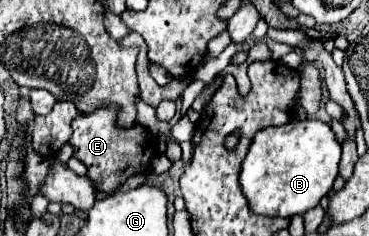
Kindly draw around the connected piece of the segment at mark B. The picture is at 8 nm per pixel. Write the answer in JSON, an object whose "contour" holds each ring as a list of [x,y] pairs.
{"contour":[[[307,118],[307,120],[291,120],[285,126],[269,126],[257,132],[251,142],[247,158],[243,160],[241,188],[255,214],[291,218],[295,214],[305,214],[307,210],[315,208],[319,200],[333,188],[333,182],[339,174],[337,170],[339,160],[341,160],[341,144],[337,142],[331,126],[321,120]]]}

